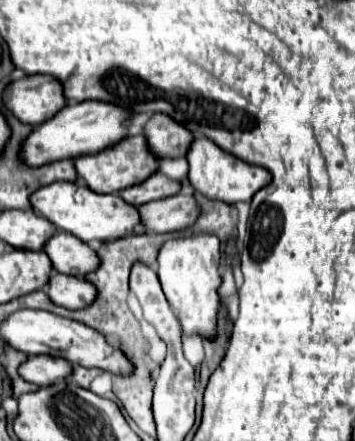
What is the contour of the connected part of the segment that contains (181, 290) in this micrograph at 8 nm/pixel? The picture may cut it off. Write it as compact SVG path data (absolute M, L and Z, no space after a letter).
M196 233L188 237L168 239L158 253L158 277L162 291L172 309L178 311L184 333L198 333L212 337L216 331L216 317L220 299L216 289L220 287L220 239L214 233Z

